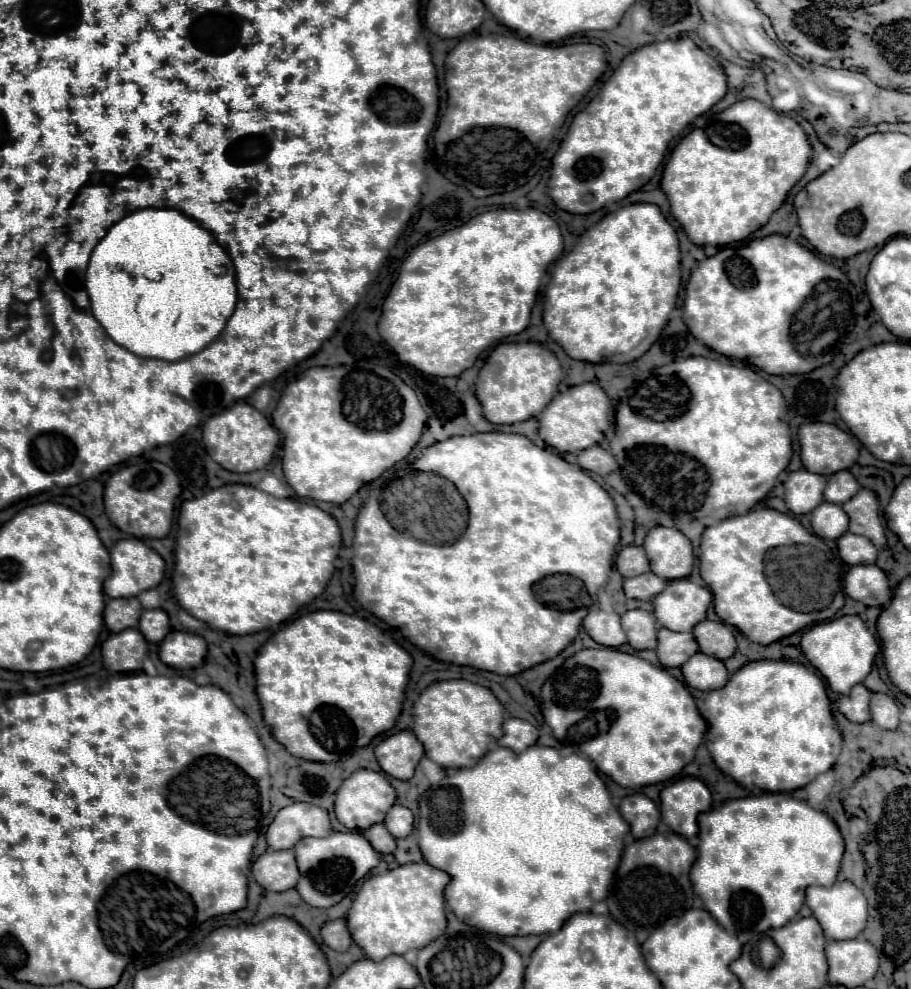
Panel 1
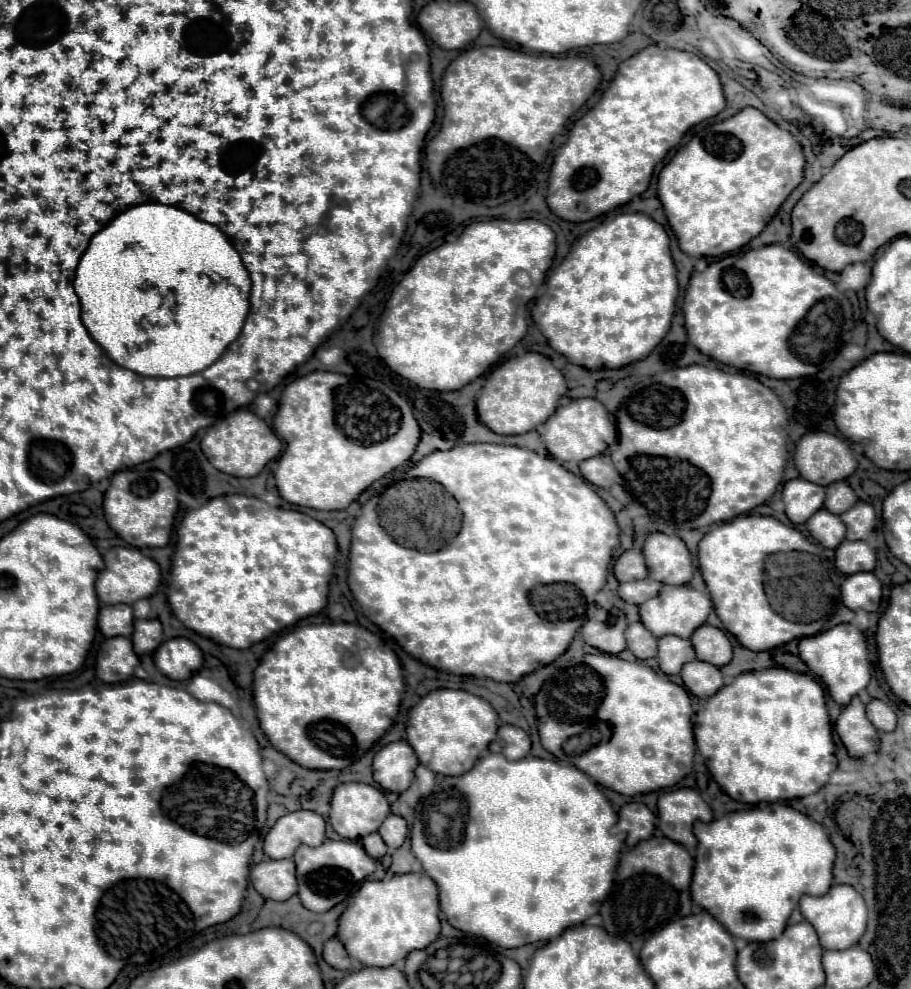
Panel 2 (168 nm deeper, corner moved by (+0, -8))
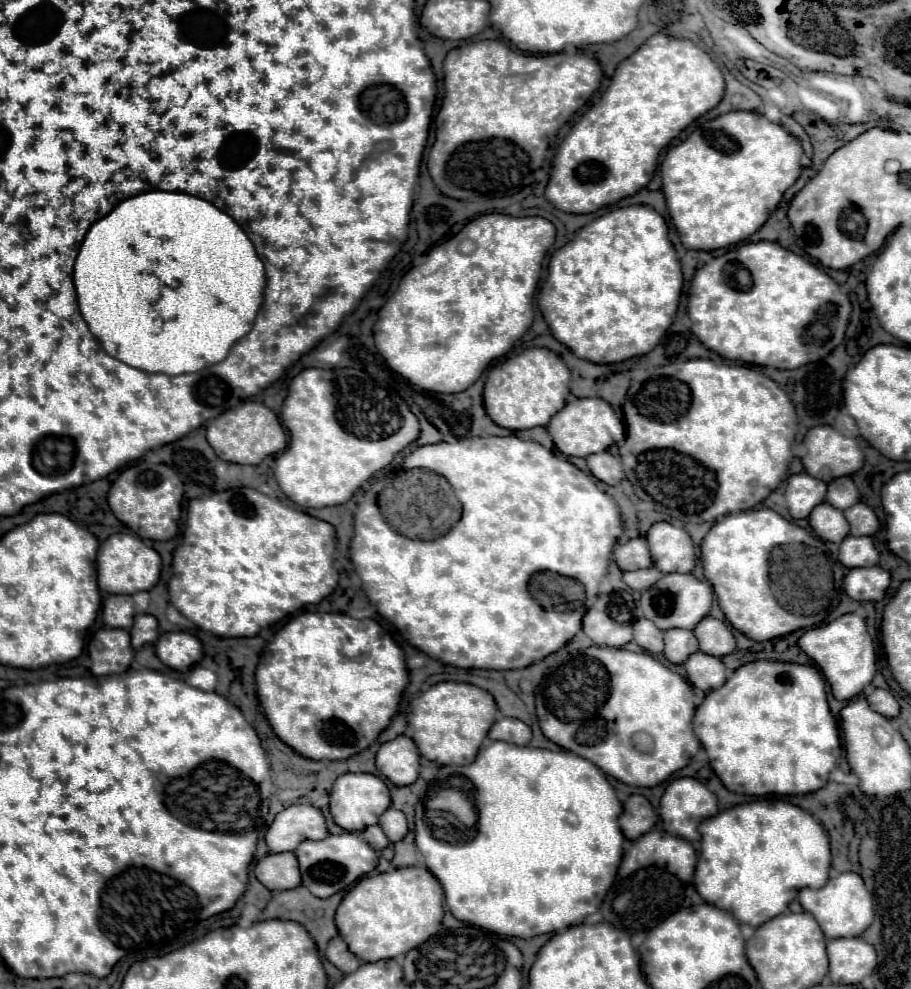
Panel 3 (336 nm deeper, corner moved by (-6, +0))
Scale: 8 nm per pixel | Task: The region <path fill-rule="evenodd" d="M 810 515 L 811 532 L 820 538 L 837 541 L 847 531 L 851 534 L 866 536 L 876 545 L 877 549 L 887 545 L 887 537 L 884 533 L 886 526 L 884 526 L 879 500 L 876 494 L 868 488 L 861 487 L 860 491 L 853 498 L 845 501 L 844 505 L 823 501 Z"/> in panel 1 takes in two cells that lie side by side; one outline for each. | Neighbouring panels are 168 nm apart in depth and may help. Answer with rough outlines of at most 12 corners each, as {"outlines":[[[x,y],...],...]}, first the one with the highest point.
{"outlines":[[[861,487],[842,508],[847,532],[887,545],[879,500]],[[823,501],[811,515],[811,532],[837,541],[848,530],[842,505]]]}

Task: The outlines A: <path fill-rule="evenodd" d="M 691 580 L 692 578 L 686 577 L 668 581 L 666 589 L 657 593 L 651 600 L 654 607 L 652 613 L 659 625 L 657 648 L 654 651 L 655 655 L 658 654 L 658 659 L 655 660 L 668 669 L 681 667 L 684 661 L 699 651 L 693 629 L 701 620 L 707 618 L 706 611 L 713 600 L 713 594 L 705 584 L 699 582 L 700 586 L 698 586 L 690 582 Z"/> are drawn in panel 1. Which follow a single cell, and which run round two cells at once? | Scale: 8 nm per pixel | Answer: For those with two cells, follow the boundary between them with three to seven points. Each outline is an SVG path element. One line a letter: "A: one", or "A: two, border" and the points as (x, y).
A: two, border (659, 627), (663, 626), (673, 631), (690, 631), (692, 633)

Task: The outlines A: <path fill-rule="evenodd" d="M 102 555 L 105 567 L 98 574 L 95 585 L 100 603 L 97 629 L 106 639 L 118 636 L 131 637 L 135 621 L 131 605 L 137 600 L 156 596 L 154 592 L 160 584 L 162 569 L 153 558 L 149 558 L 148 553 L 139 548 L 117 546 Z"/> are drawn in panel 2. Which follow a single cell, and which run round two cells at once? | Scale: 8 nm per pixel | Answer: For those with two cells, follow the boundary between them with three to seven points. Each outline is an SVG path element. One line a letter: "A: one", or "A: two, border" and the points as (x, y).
A: two, border (100, 604), (128, 603), (130, 605)

